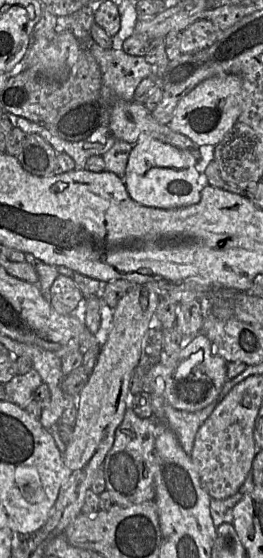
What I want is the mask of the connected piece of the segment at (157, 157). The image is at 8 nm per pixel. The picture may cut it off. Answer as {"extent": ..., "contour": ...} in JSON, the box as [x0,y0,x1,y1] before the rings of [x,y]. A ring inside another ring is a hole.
{"extent":[124,136,204,209],"contour":[[[142,136],[133,145],[124,182],[130,197],[137,203],[161,209],[191,206],[201,198],[204,173],[196,169],[197,159],[188,152],[151,136]]]}

